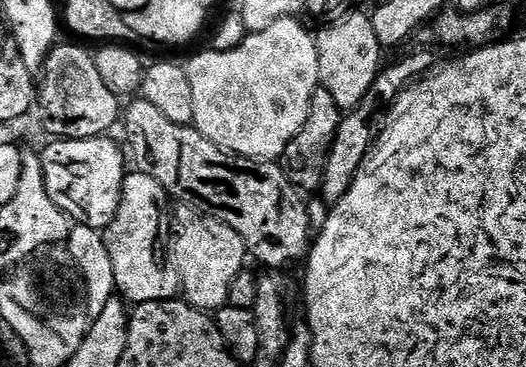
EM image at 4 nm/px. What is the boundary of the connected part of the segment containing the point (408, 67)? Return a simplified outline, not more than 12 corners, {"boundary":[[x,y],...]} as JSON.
{"boundary":[[432,52],[387,62],[360,106],[342,118],[320,192],[343,199],[385,116],[414,80],[435,70]]}

